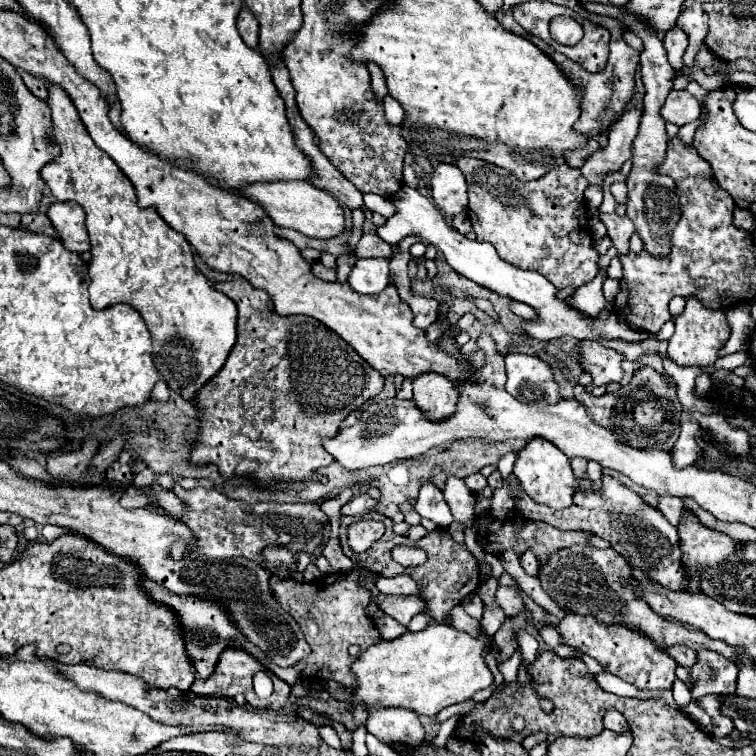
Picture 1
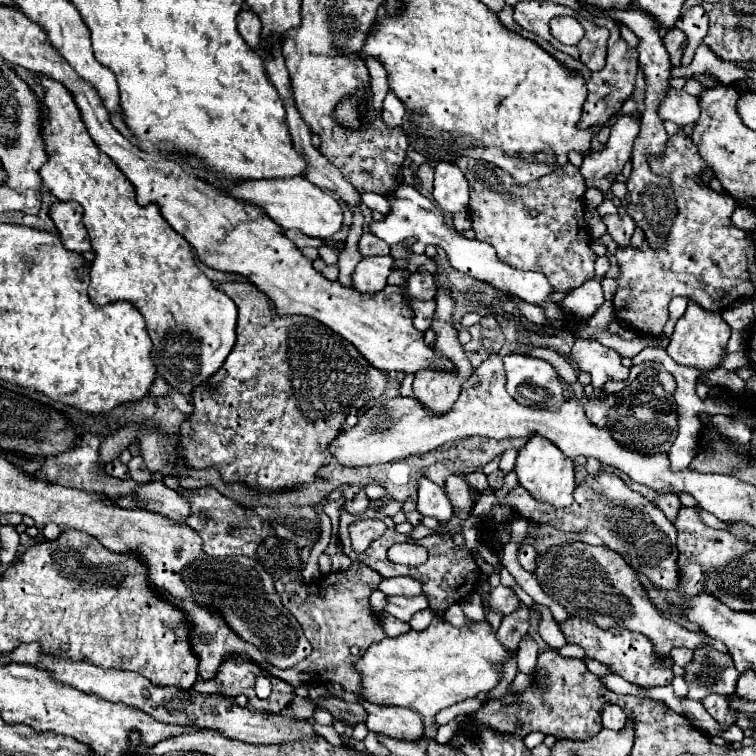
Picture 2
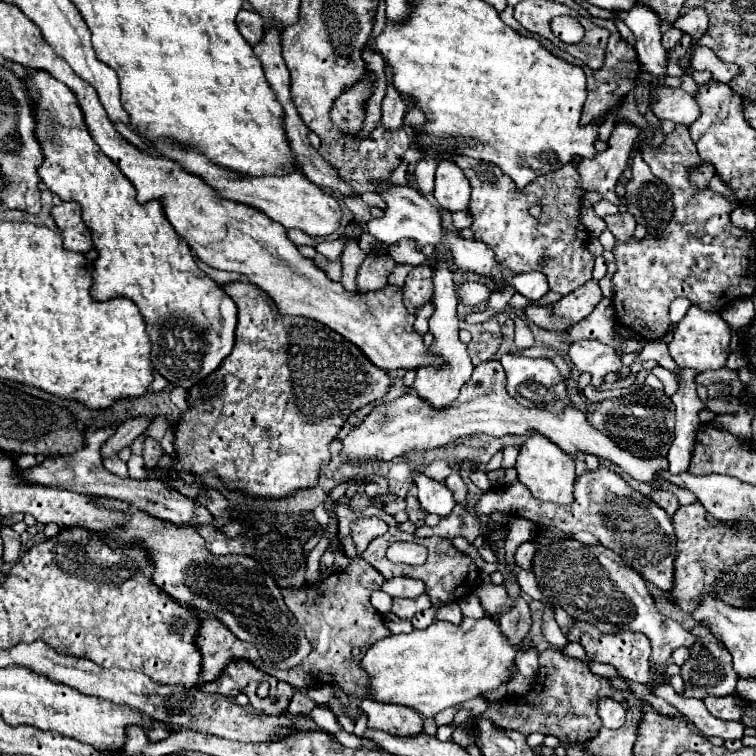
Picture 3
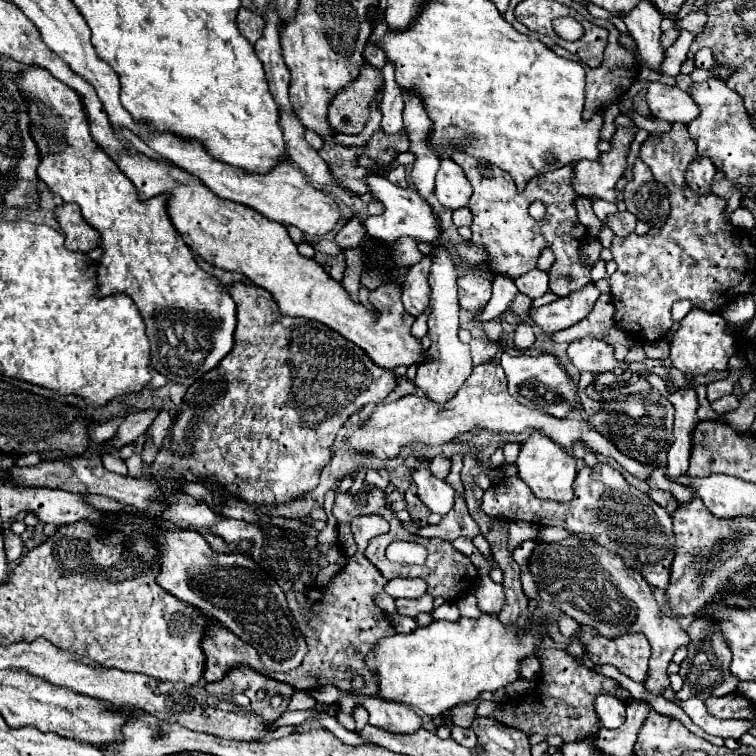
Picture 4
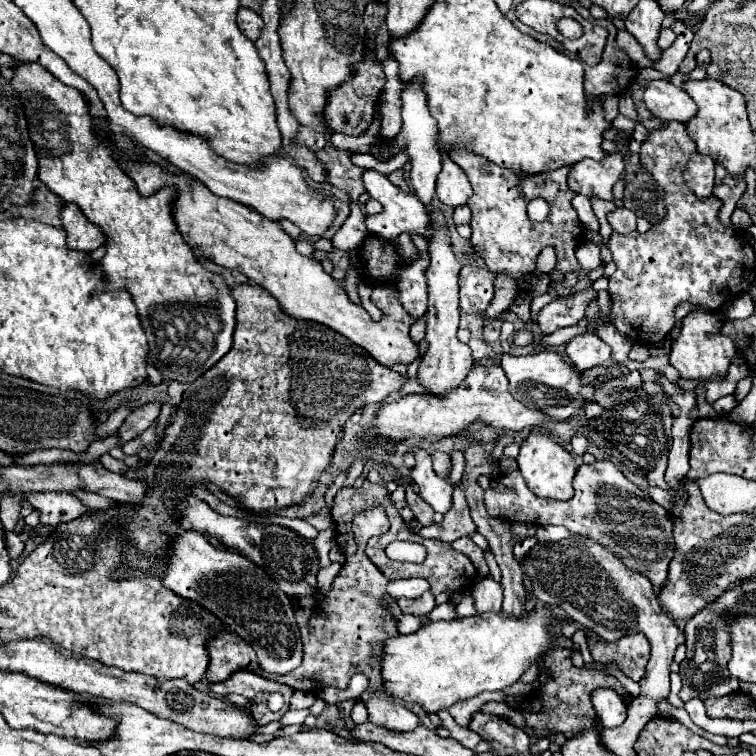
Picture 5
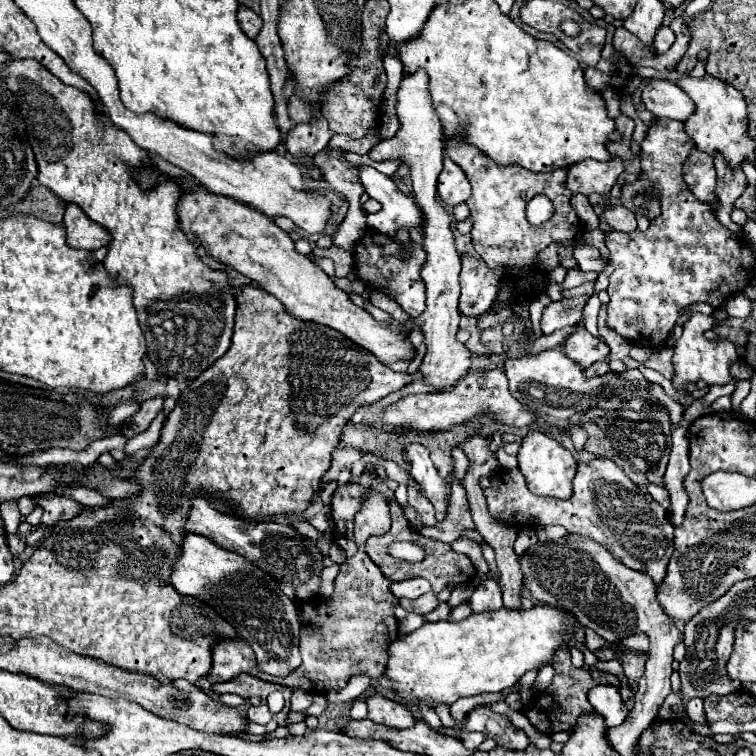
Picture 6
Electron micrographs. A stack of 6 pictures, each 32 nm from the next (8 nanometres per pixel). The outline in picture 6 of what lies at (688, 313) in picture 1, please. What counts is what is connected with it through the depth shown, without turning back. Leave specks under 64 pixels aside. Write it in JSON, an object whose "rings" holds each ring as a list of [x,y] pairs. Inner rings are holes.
{"rings":[[[692,312],[690,318],[684,322],[684,332],[678,338],[678,342],[674,344],[674,356],[672,356],[672,364],[676,370],[674,376],[674,386],[676,388],[684,388],[684,384],[688,382],[706,382],[706,384],[728,384],[730,382],[730,364],[738,358],[736,356],[736,348],[730,340],[726,338],[714,338],[708,340],[704,336],[704,332],[712,330],[716,324],[714,316],[706,316],[700,312]]]}

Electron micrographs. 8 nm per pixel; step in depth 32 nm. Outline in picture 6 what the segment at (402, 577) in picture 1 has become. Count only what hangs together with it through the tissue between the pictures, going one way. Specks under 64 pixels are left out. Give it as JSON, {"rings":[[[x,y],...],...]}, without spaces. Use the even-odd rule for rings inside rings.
{"rings":[[[410,578],[410,580],[400,580],[390,584],[390,592],[396,598],[420,598],[428,590],[432,590],[432,586],[424,578]]]}

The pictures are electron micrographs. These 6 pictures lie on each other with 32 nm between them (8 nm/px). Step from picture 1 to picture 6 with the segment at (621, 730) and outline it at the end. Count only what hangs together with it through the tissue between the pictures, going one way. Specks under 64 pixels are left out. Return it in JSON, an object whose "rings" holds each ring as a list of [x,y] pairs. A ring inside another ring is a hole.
{"rings":[[[596,686],[596,688],[592,688],[588,698],[590,698],[590,704],[594,706],[594,710],[604,718],[608,728],[620,726],[626,720],[628,708],[626,708],[618,688],[614,688],[614,686]]]}

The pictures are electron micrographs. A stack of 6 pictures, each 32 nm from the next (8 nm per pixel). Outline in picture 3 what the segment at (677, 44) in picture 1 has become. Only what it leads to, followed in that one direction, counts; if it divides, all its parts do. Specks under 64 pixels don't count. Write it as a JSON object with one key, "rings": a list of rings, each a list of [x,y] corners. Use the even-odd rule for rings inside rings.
{"rings":[[[670,28],[670,30],[662,36],[662,44],[664,44],[666,50],[672,50],[672,48],[680,42],[680,38],[682,38],[682,30],[678,30],[678,28]]]}

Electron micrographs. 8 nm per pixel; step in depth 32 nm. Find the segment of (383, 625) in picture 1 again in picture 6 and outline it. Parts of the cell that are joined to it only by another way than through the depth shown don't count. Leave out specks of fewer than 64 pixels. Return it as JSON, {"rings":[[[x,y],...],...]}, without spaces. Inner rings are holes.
{"rings":[[[409,613],[407,617],[399,621],[398,627],[400,634],[409,634],[424,624],[424,617],[416,613]]]}

